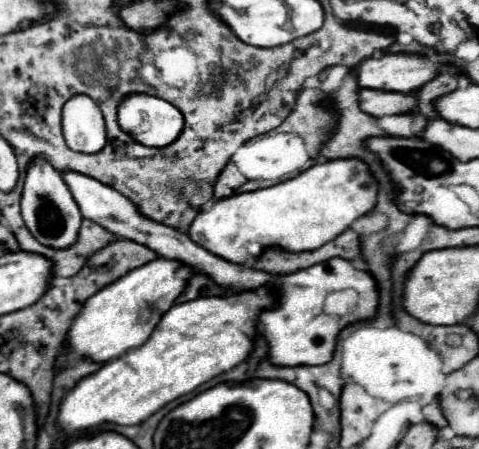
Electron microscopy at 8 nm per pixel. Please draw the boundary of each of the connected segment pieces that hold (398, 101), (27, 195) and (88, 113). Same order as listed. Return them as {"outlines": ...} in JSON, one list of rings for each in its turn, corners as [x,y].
{"outlines":[[[[360,89],[360,109],[374,117],[412,113],[416,111],[416,107],[418,107],[418,97],[414,93]]],[[[36,155],[36,159],[32,159],[32,163],[28,163],[28,171],[26,171],[26,179],[24,179],[24,189],[22,189],[22,219],[26,223],[26,227],[30,229],[30,233],[48,247],[56,247],[56,249],[64,249],[70,247],[76,241],[78,229],[80,229],[80,209],[76,207],[76,201],[72,199],[72,193],[68,191],[68,187],[64,187],[64,179],[60,179],[60,171],[56,171],[46,159],[40,159],[40,155]]],[[[72,95],[64,103],[62,131],[68,147],[80,153],[96,153],[106,143],[102,111],[88,95]]]]}

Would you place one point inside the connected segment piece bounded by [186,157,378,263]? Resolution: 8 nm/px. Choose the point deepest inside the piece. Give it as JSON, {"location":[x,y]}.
{"location":[303,213]}

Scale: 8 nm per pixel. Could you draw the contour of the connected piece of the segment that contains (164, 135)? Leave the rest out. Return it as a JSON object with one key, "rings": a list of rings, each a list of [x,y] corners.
{"rings":[[[136,93],[136,95],[126,95],[120,101],[120,105],[118,105],[118,123],[120,123],[120,129],[126,131],[128,135],[132,135],[138,143],[142,143],[146,147],[166,147],[182,131],[184,117],[172,103],[168,103],[160,97]]]}

